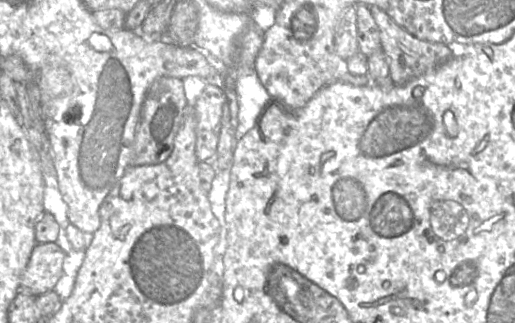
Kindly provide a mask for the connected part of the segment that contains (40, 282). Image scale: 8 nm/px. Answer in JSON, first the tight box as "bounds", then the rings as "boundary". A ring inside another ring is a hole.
{"bounds":[20,242,65,296],"boundary":[[[56,242],[37,243],[20,278],[20,290],[34,296],[52,291],[63,273],[65,253]]]}

